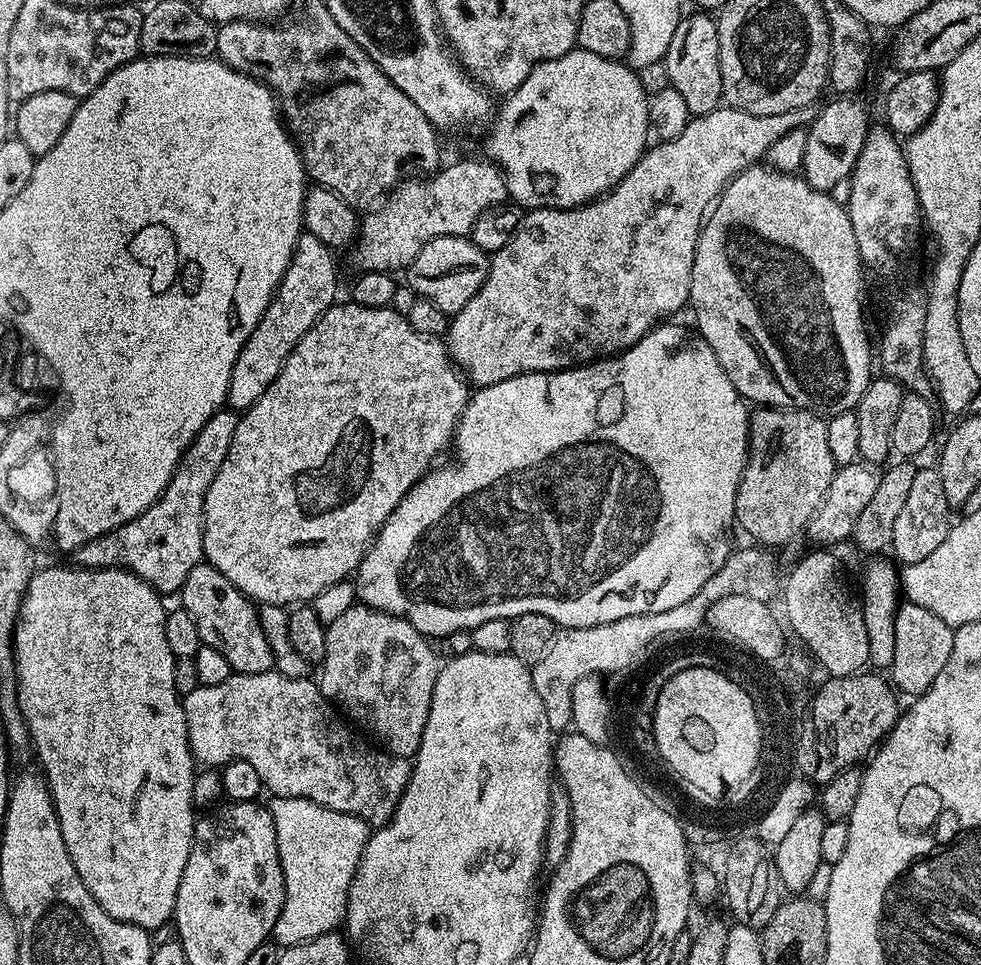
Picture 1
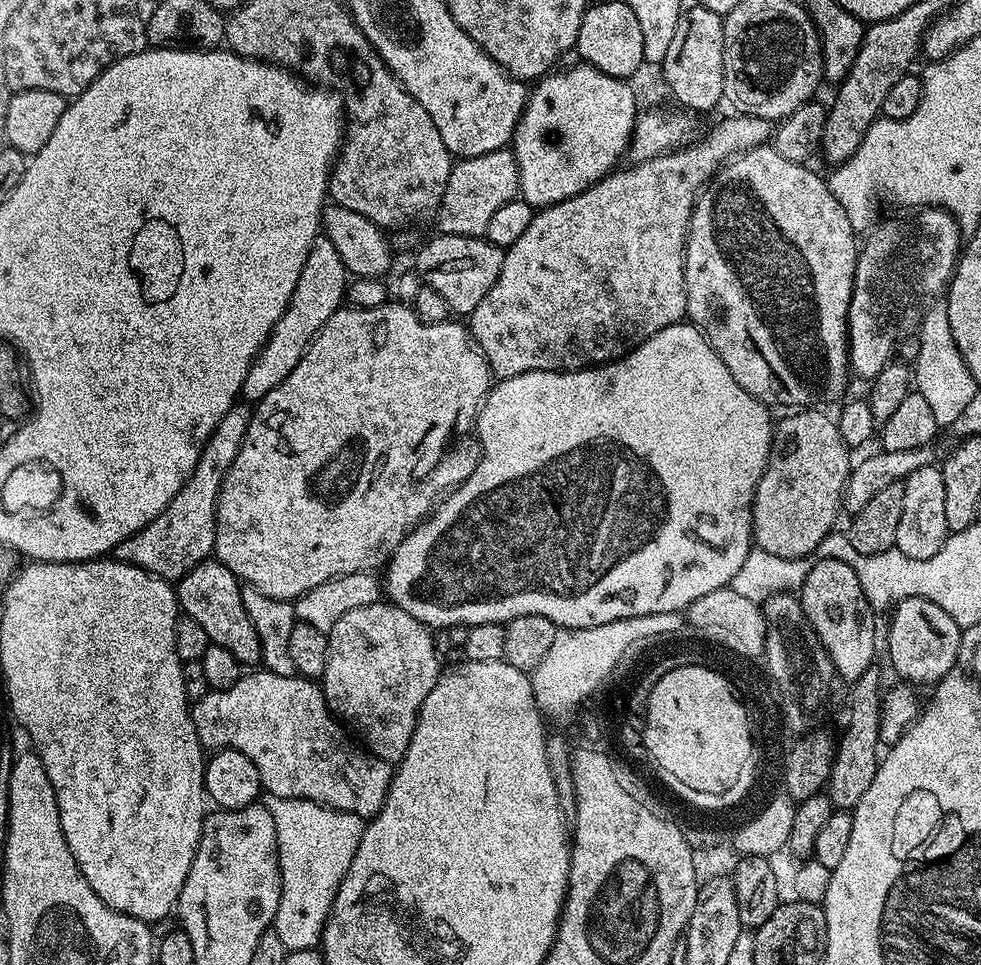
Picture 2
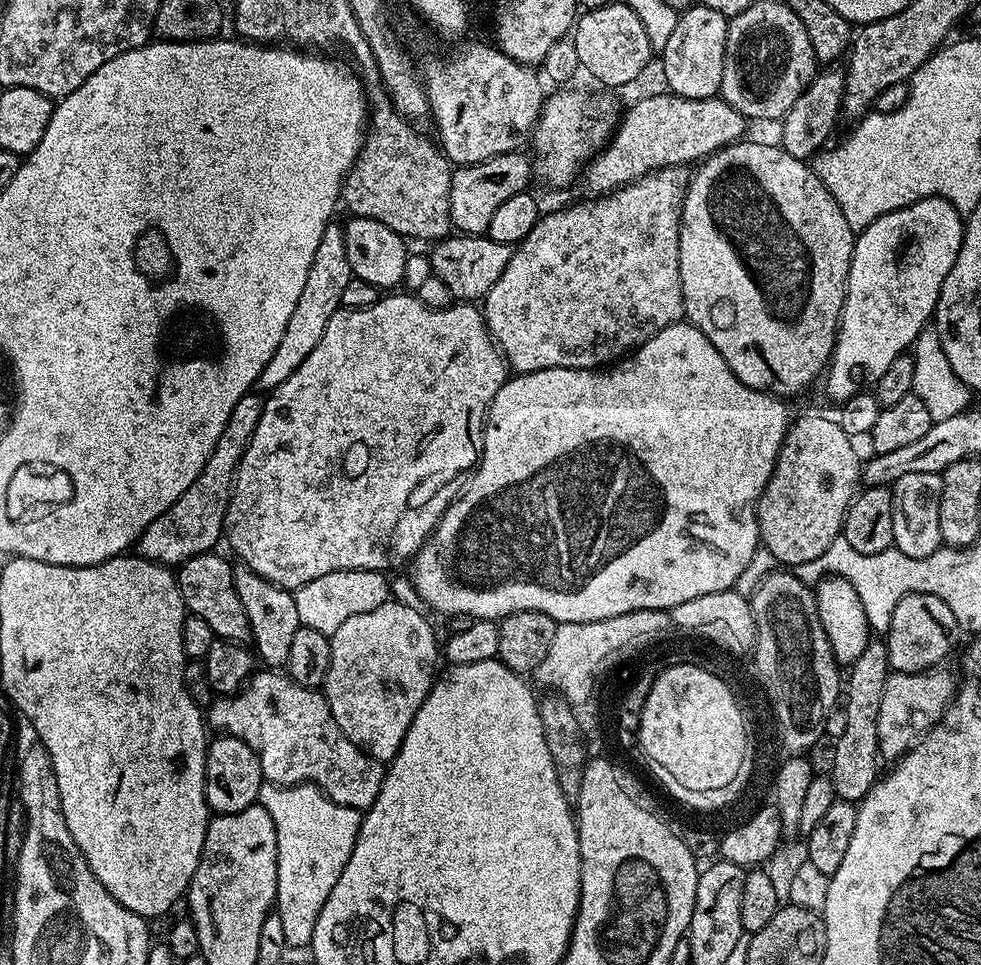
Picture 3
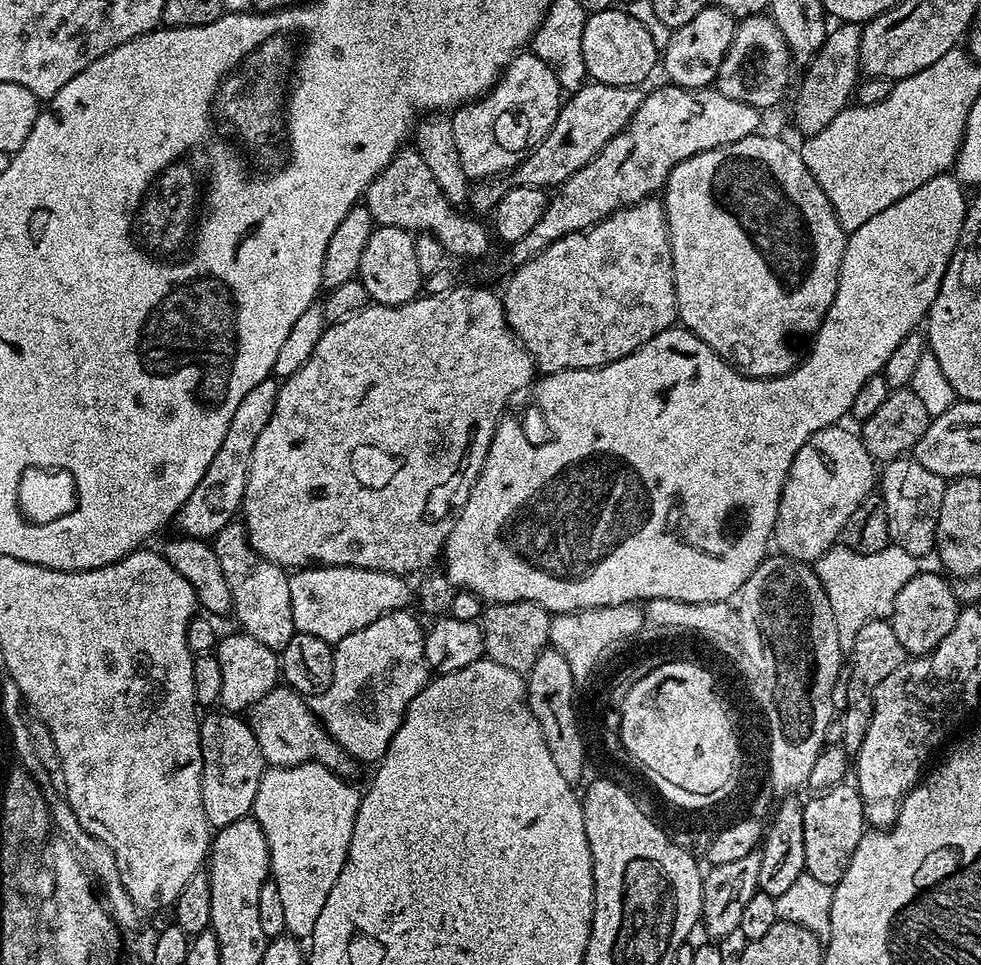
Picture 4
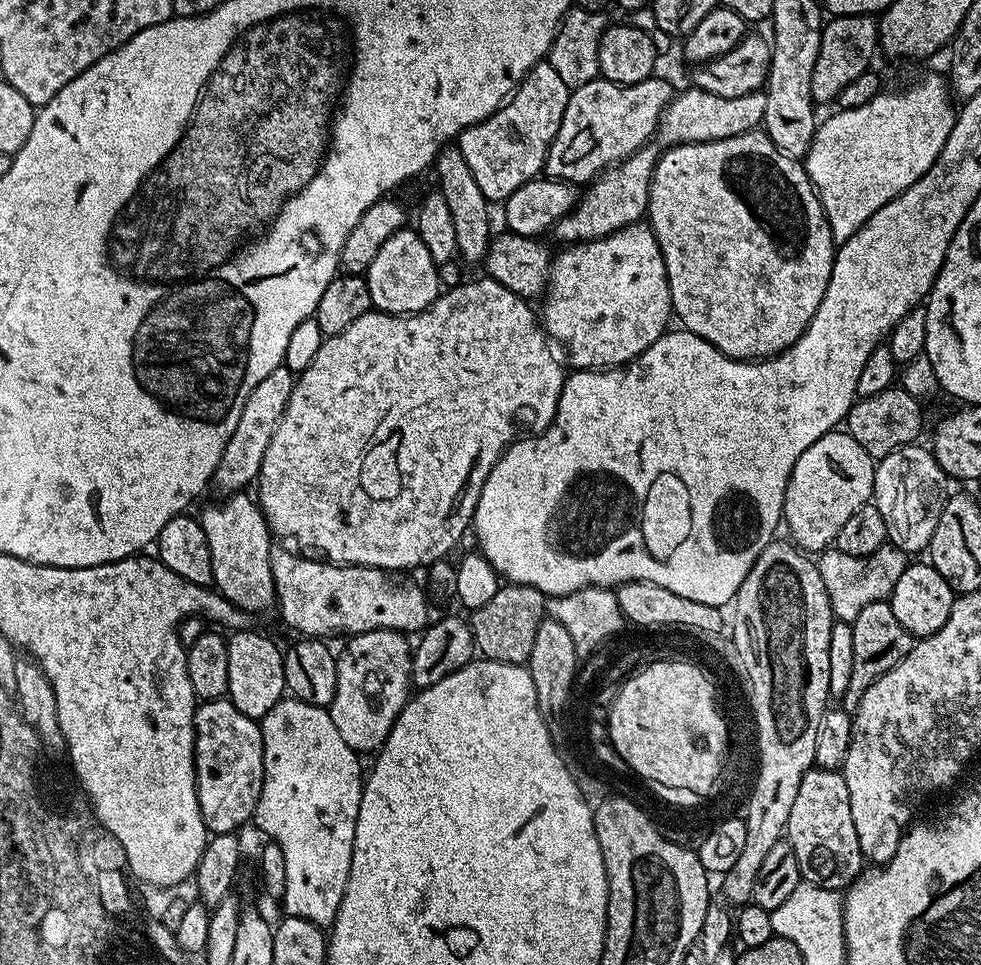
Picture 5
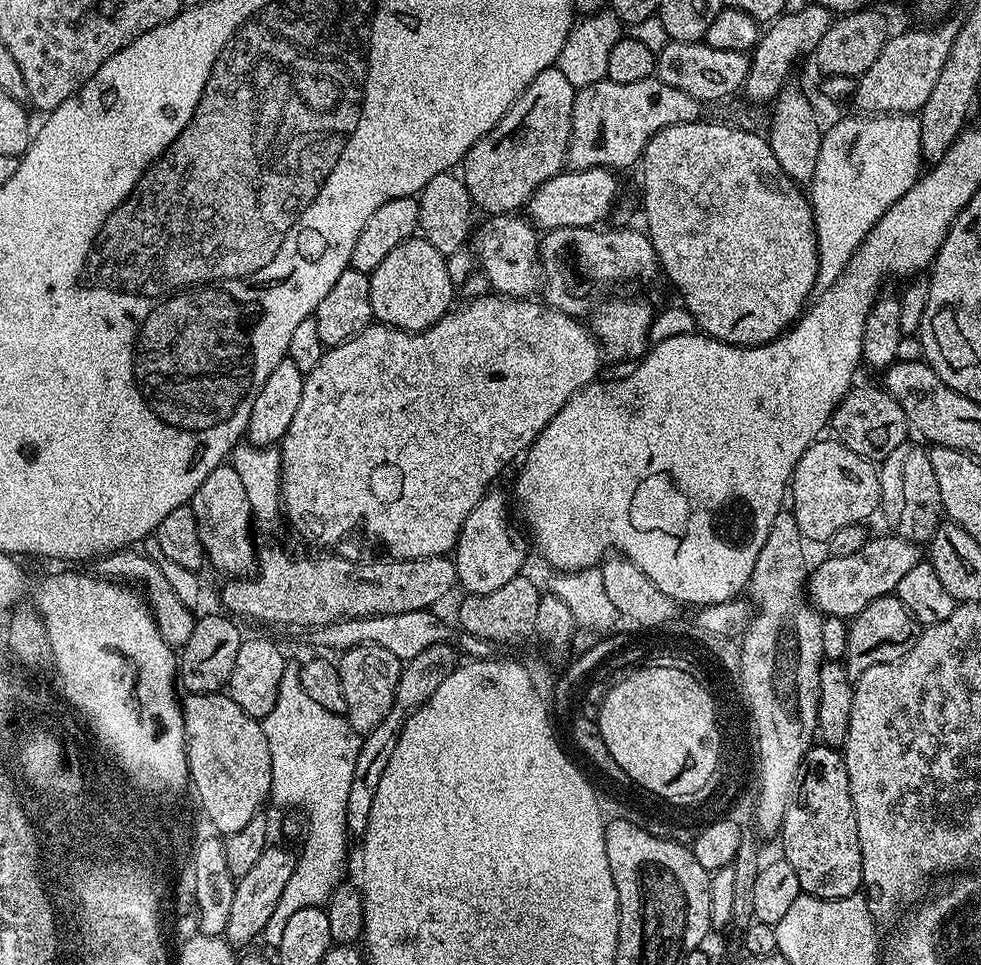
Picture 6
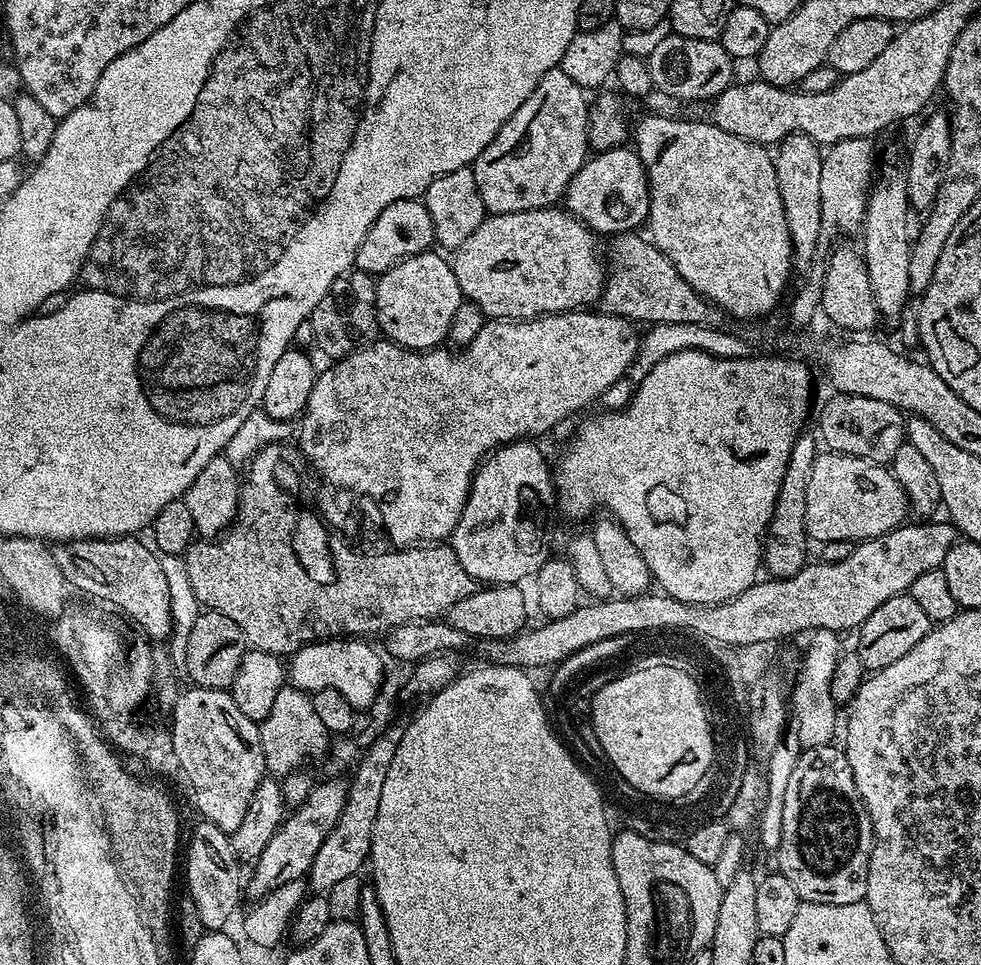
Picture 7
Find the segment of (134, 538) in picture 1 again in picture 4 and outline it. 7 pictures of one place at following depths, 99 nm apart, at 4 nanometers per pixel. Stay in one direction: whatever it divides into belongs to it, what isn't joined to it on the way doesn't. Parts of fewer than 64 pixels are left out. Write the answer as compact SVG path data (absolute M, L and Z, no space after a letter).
M269 378L258 382L246 398L234 410L234 418L230 418L230 430L226 430L226 438L222 438L222 446L218 446L218 454L214 454L214 462L206 470L202 482L194 486L194 494L178 513L179 531L186 536L197 536L199 540L215 538L227 524L237 519L244 502L246 478L250 470L250 458L254 454L254 442L258 442L258 434L262 434L266 422L270 422L270 414L274 414L274 402L278 402L280 384Z

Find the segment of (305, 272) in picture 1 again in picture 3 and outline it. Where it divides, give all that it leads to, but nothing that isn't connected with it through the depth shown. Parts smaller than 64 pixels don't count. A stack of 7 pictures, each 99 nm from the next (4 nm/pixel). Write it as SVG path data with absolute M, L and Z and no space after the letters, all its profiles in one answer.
M333 222L326 226L322 242L318 246L318 254L314 254L314 262L310 266L310 274L306 274L306 287L302 289L302 298L298 298L298 306L294 306L294 314L290 314L290 322L286 322L286 334L282 342L278 342L278 350L274 350L274 358L266 362L262 374L257 378L255 387L271 390L282 386L302 362L306 362L306 354L318 346L322 334L326 334L326 322L341 307L342 290L346 290L346 282L353 280L350 262L346 258L346 238L344 229Z

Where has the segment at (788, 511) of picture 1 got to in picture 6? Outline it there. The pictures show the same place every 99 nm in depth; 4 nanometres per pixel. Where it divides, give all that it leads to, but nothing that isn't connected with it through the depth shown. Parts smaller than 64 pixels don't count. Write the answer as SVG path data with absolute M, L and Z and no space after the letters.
M821 438L809 446L806 454L802 454L794 470L790 485L790 504L791 500L792 517L798 522L798 530L804 535L805 541L827 542L833 534L842 530L842 526L867 521L867 516L872 516L875 512L877 515L880 508L880 477L877 465L873 461L865 460L863 456L854 454L854 450L850 450L835 438Z

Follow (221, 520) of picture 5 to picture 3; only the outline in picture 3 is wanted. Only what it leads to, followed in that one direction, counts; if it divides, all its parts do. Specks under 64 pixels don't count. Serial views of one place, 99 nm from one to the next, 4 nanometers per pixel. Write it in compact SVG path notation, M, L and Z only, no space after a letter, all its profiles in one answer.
M240 566L233 571L234 586L238 590L238 598L242 598L242 610L246 610L246 618L252 631L251 643L255 655L261 665L272 670L280 670L287 665L290 658L290 641L301 628L293 593L286 588L279 588L274 582L254 574L254 570Z

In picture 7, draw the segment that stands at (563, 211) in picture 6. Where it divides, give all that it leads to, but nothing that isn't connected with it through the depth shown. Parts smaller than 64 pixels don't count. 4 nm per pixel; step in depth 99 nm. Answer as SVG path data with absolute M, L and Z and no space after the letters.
M621 146L597 152L585 160L582 170L574 174L570 186L564 191L562 204L566 211L585 227L604 238L622 232L636 232L647 221L650 194L648 175L640 156L631 147Z

